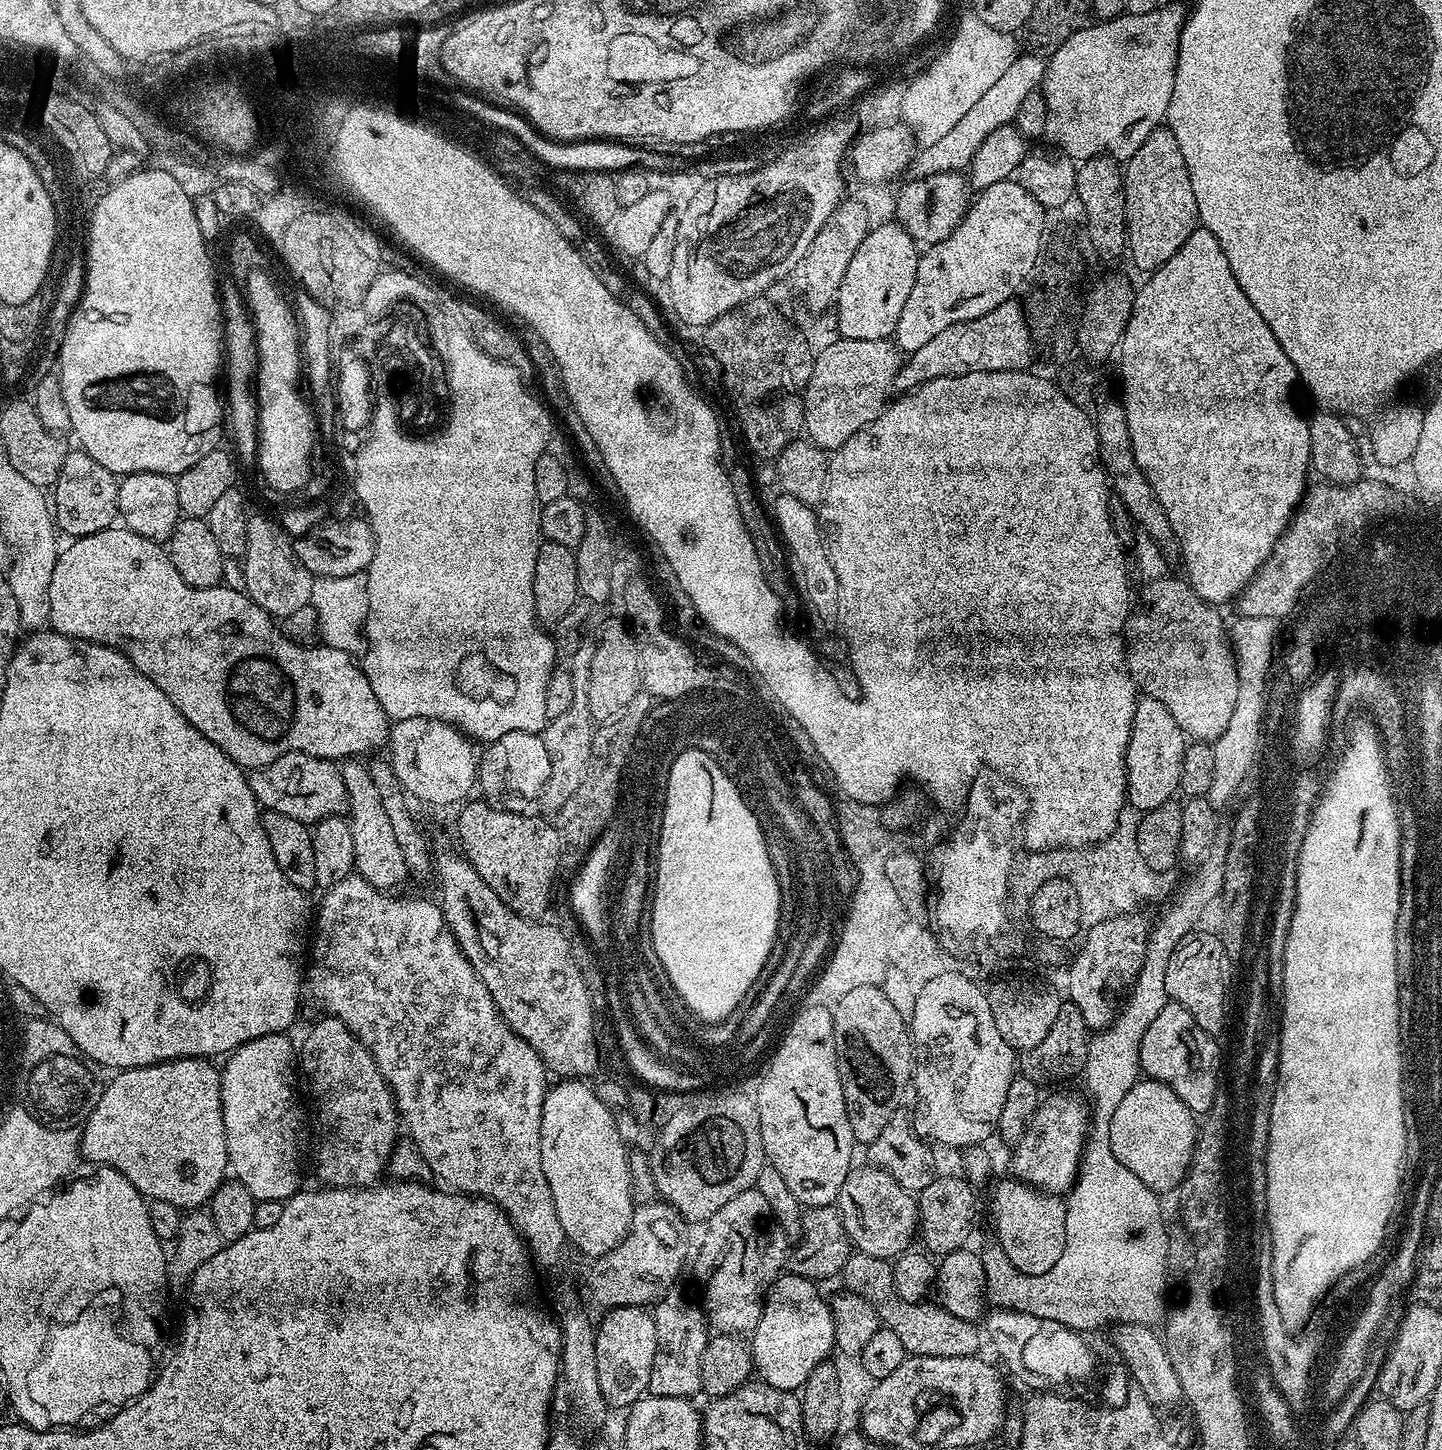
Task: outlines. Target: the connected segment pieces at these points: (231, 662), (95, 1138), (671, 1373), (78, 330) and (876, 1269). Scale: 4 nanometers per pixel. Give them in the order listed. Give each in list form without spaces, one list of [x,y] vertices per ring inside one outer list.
[[[113,526],[106,530],[98,530],[98,534],[89,536],[78,536],[71,541],[69,548],[59,549],[54,574],[50,574],[50,618],[48,619],[51,631],[60,632],[63,636],[78,638],[79,640],[89,640],[95,644],[101,644],[107,648],[118,650],[131,662],[218,750],[222,750],[230,757],[234,763],[239,764],[245,770],[261,768],[270,762],[274,762],[282,754],[287,752],[305,752],[311,756],[317,756],[323,760],[333,762],[343,762],[349,758],[364,758],[367,752],[372,752],[375,748],[383,749],[388,743],[388,733],[390,731],[390,718],[382,710],[378,698],[374,698],[374,690],[370,690],[370,682],[366,678],[363,667],[356,664],[353,653],[344,652],[340,648],[330,648],[327,646],[309,646],[298,644],[295,640],[284,635],[278,627],[277,621],[273,619],[262,606],[258,605],[248,596],[246,591],[236,588],[195,588],[190,586],[174,570],[174,562],[170,562],[167,551],[157,541],[142,538],[142,534],[134,534],[130,529],[123,526]]]
[[[191,1056],[185,1060],[167,1060],[161,1064],[151,1064],[141,1068],[126,1068],[115,1073],[112,1081],[104,1084],[102,1094],[98,1098],[98,1106],[89,1114],[80,1132],[80,1154],[92,1166],[103,1166],[118,1170],[140,1191],[140,1195],[149,1201],[161,1200],[179,1210],[196,1210],[207,1205],[218,1186],[224,1183],[229,1175],[228,1155],[226,1154],[226,1126],[222,1122],[222,1090],[220,1089],[220,1068],[211,1059]]]
[[[672,1290],[654,1305],[656,1318],[656,1337],[658,1346],[654,1354],[654,1366],[650,1370],[648,1392],[654,1396],[666,1398],[692,1398],[695,1392],[701,1391],[702,1382],[702,1350],[706,1350],[710,1339],[710,1325],[705,1317],[704,1309],[699,1303],[691,1304],[679,1290]]]
[[[148,166],[145,172],[132,172],[125,180],[120,180],[100,201],[92,212],[92,225],[86,228],[87,276],[80,301],[72,312],[68,328],[65,330],[58,357],[58,373],[61,380],[62,398],[69,410],[71,431],[80,439],[79,447],[102,462],[106,470],[123,478],[131,472],[153,472],[163,476],[177,477],[190,470],[198,458],[210,454],[221,443],[220,427],[226,424],[226,408],[222,396],[216,393],[216,375],[222,372],[222,345],[224,326],[222,323],[222,296],[216,292],[216,276],[212,273],[212,260],[204,245],[206,234],[199,228],[196,208],[182,186],[155,166]]]
[[[853,1251],[844,1267],[843,1280],[843,1287],[847,1291],[866,1298],[866,1302],[870,1302],[870,1306],[874,1306],[883,1327],[894,1330],[894,1334],[898,1334],[905,1353],[913,1356],[958,1358],[959,1356],[975,1356],[981,1351],[979,1348],[980,1338],[982,1342],[982,1332],[979,1327],[976,1329],[977,1325],[973,1321],[954,1318],[954,1314],[950,1314],[945,1308],[940,1307],[939,1303],[915,1304],[897,1294],[894,1290],[892,1264],[889,1261]]]

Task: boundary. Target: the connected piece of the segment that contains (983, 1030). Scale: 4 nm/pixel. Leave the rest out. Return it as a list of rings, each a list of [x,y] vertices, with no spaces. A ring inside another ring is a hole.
[[[942,976],[924,988],[919,1004],[910,1012],[914,1092],[916,1088],[920,1099],[916,1131],[929,1141],[959,1150],[993,1139],[1006,1089],[1018,1068],[1017,1053],[998,1032],[988,993],[980,986],[969,976]]]

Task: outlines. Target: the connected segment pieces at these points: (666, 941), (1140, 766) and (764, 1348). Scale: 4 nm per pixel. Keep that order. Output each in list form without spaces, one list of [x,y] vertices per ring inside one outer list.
[[[684,751],[672,763],[669,772],[668,786],[665,789],[664,817],[660,823],[660,839],[654,853],[654,891],[650,896],[650,923],[652,926],[652,949],[656,951],[656,959],[660,961],[664,972],[673,983],[675,995],[684,1000],[693,1016],[701,1022],[723,1022],[742,1002],[742,994],[750,987],[750,982],[758,978],[765,967],[760,960],[769,960],[764,956],[768,952],[768,944],[772,944],[772,928],[776,928],[776,911],[780,909],[779,883],[772,868],[768,844],[764,838],[762,820],[754,811],[753,805],[740,797],[741,789],[736,781],[724,772],[715,759],[705,752]]]
[[[1141,695],[1136,702],[1130,742],[1124,759],[1127,799],[1130,803],[1136,802],[1140,813],[1152,811],[1177,795],[1185,747],[1184,732],[1178,726],[1178,722],[1174,722],[1170,710],[1166,710],[1162,702],[1154,702],[1154,698]]]
[[[781,1274],[768,1289],[758,1326],[750,1333],[755,1375],[763,1383],[783,1392],[796,1392],[803,1388],[812,1371],[834,1352],[836,1339],[832,1305],[816,1288],[819,1288],[817,1281]]]

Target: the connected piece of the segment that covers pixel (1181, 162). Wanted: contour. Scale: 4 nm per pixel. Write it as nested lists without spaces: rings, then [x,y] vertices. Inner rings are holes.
[[[1166,126],[1152,131],[1150,138],[1134,150],[1122,171],[1128,235],[1126,252],[1129,257],[1132,255],[1134,267],[1141,268],[1144,274],[1151,274],[1182,250],[1182,242],[1186,242],[1200,224],[1198,202],[1194,202],[1194,186],[1190,186],[1182,146],[1178,146],[1178,138],[1174,138]]]

